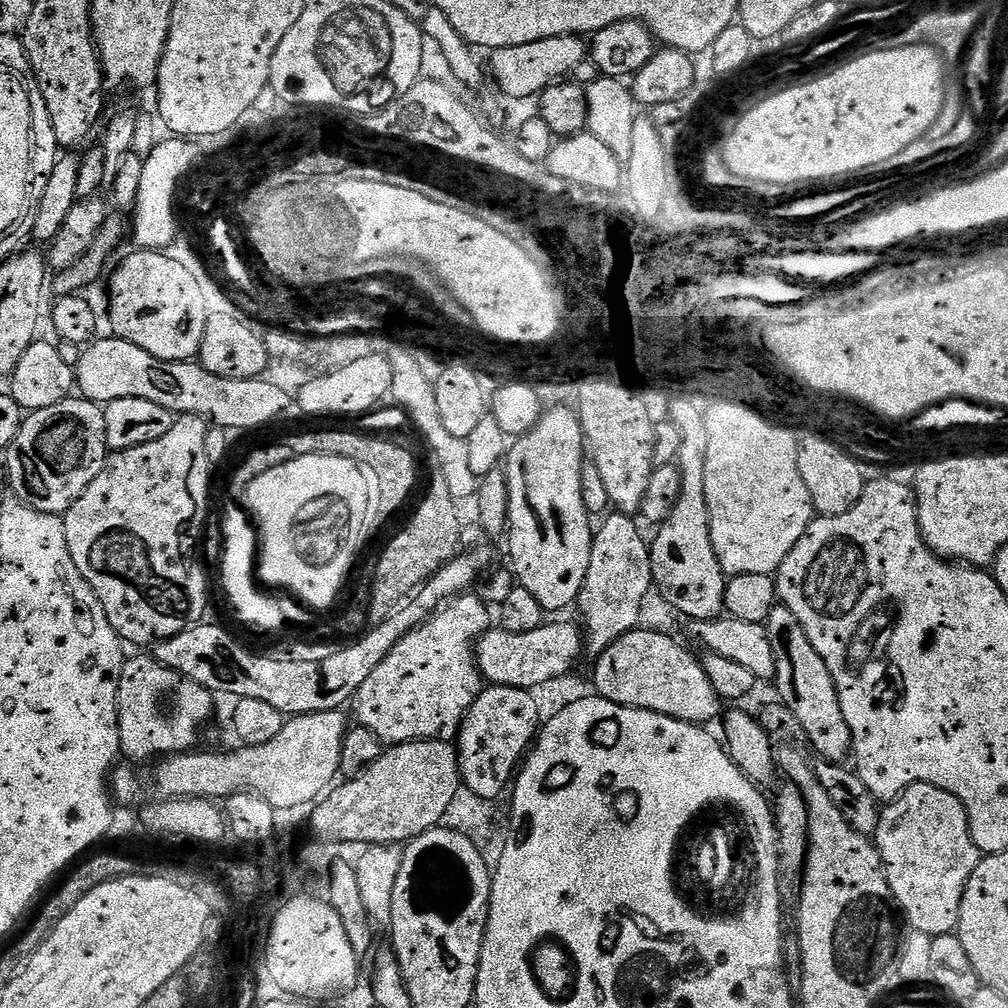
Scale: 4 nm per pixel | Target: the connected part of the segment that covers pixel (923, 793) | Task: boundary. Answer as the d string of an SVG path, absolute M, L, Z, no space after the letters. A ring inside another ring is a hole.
M910 786L896 800L883 805L874 843L880 851L892 897L895 898L907 927L930 937L955 933L960 927L962 894L982 859L980 847L972 840L968 815L962 802L958 802L954 794L938 786Z

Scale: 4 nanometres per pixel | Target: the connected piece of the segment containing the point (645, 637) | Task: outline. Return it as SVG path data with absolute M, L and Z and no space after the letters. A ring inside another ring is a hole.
M642 627L622 634L606 651L595 659L595 695L627 708L645 708L682 722L707 725L721 715L722 699L707 677L701 657L683 648L675 635L651 633Z

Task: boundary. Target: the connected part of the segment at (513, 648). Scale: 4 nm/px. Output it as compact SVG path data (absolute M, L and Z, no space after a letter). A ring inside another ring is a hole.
M546 622L538 630L526 634L489 630L479 638L475 652L480 672L489 685L537 690L543 684L566 675L579 662L580 652L582 656L585 648L585 637L577 625L575 628L572 624Z

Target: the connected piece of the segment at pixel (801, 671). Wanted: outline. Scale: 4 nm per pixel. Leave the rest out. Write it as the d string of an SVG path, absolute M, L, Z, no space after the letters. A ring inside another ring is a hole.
M777 603L768 615L766 627L776 655L774 687L780 691L779 699L787 704L794 718L798 718L803 739L812 743L819 759L830 764L844 764L852 756L852 735L850 726L846 726L846 714L842 714L836 683L826 662L822 662L822 654L814 650L810 638L806 638L806 630L802 630L802 622L798 622L794 610L785 604Z

